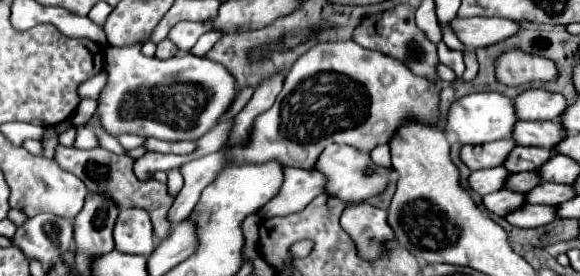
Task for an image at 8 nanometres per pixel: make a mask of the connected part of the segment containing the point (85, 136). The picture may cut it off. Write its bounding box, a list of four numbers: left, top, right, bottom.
[75,125,97,149]

